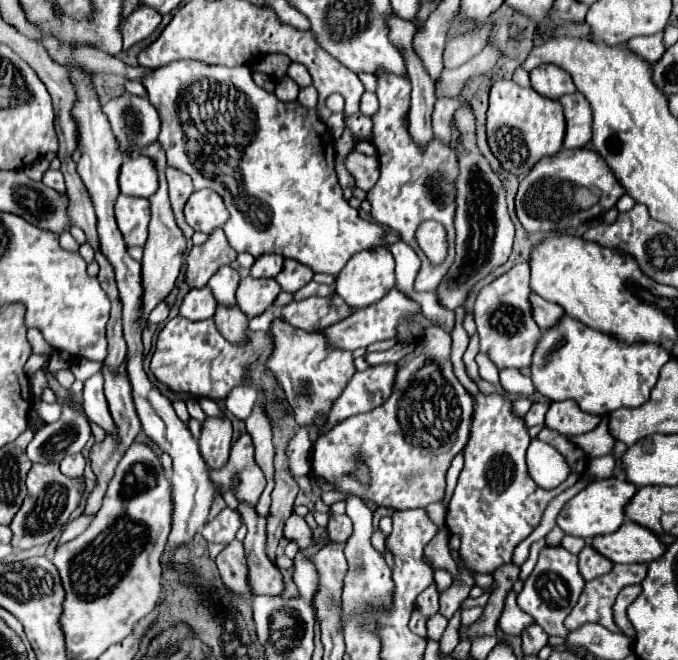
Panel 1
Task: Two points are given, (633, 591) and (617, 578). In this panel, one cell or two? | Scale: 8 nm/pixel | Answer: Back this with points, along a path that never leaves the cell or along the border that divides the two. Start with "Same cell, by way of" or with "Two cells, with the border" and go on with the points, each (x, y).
Two cells, with the border (621, 632), (620, 628), (616, 627), (616, 624), (614, 623), (612, 611), (614, 601), (616, 600), (618, 593), (624, 587), (641, 584)

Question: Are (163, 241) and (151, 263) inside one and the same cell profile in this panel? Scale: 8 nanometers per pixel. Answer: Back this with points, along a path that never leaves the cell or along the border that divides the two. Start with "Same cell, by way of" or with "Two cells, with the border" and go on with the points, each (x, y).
Same cell, by way of (155, 263)

